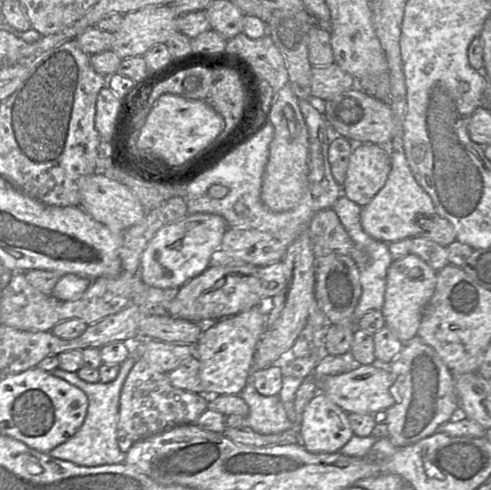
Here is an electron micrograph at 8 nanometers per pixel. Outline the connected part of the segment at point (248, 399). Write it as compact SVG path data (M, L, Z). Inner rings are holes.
M250 381L239 396L249 407L246 426L255 432L269 435L281 433L293 427L278 395L263 396Z

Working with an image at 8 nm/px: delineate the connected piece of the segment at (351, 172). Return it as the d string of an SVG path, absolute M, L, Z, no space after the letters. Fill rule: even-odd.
M356 144L349 158L342 194L364 207L385 185L390 171L387 146Z

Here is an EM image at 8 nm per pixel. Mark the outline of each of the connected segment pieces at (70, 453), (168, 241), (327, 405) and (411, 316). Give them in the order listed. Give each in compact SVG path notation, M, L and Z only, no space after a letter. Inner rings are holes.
M131 345L131 355L120 364L120 370L115 380L108 383L88 383L80 379L76 372L68 372L60 368L50 372L53 376L63 379L85 392L89 404L87 415L80 429L69 440L50 450L47 453L49 456L87 467L119 464L124 461L125 453L121 452L117 442L117 423L121 390L136 360L134 345Z
M207 213L187 214L181 220L163 226L140 257L139 277L148 286L177 290L209 267L211 256L221 244L227 229L223 217Z
M318 392L306 406L299 439L312 453L339 452L354 435L348 413Z
M409 253L405 257L393 260L387 271L384 304L381 309L385 326L403 343L407 343L417 331L422 313L430 301L437 282L437 272L420 257Z

